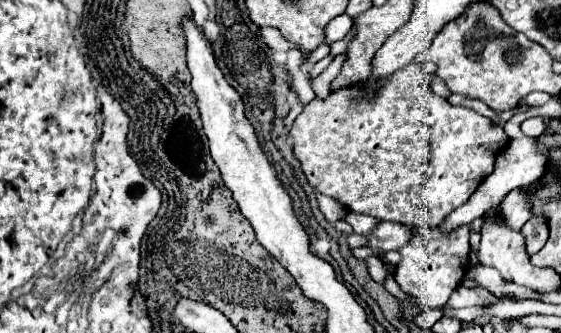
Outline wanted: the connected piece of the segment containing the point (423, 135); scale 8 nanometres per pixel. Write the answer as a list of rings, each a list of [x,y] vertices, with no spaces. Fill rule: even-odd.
[[[412,62],[386,80],[374,102],[362,106],[350,106],[346,98],[338,98],[336,92],[330,92],[326,100],[312,100],[306,104],[290,128],[290,138],[294,140],[294,156],[300,160],[308,182],[320,194],[334,198],[348,212],[366,214],[384,222],[398,222],[414,230],[410,242],[398,248],[402,258],[394,278],[400,288],[420,304],[422,310],[444,306],[450,294],[460,286],[468,270],[470,234],[480,232],[484,226],[482,216],[470,224],[464,224],[462,228],[456,228],[454,232],[442,232],[442,220],[454,208],[466,204],[482,180],[490,176],[496,156],[502,154],[510,142],[510,136],[500,126],[494,126],[486,116],[480,116],[468,108],[452,106],[444,98],[436,98],[430,84],[434,72],[436,68],[432,64]]]

